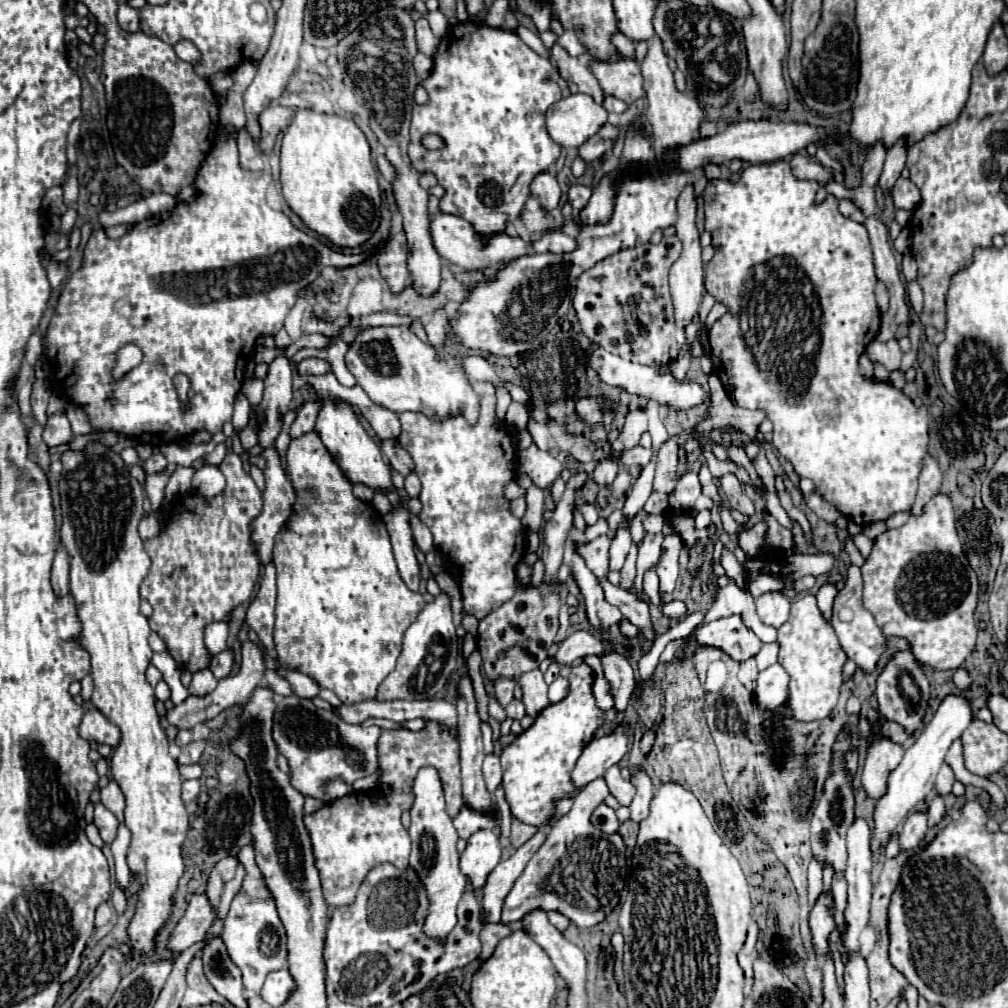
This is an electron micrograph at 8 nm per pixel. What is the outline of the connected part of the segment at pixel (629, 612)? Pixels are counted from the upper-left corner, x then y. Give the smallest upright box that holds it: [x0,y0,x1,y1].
[600,577,654,639]

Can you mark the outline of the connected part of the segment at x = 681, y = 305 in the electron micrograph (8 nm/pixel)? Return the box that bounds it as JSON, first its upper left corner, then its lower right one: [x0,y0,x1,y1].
[670,185,704,327]

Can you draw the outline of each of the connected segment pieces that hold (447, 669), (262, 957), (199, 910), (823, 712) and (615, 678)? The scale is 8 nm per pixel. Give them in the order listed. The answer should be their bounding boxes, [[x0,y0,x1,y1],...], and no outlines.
[[376,593,460,701],[222,845,286,991],[168,895,216,955],[778,597,848,721],[600,651,636,711]]

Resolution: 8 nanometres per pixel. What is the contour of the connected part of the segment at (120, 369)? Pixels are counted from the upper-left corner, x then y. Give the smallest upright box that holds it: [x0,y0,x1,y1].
[112,343,142,381]

